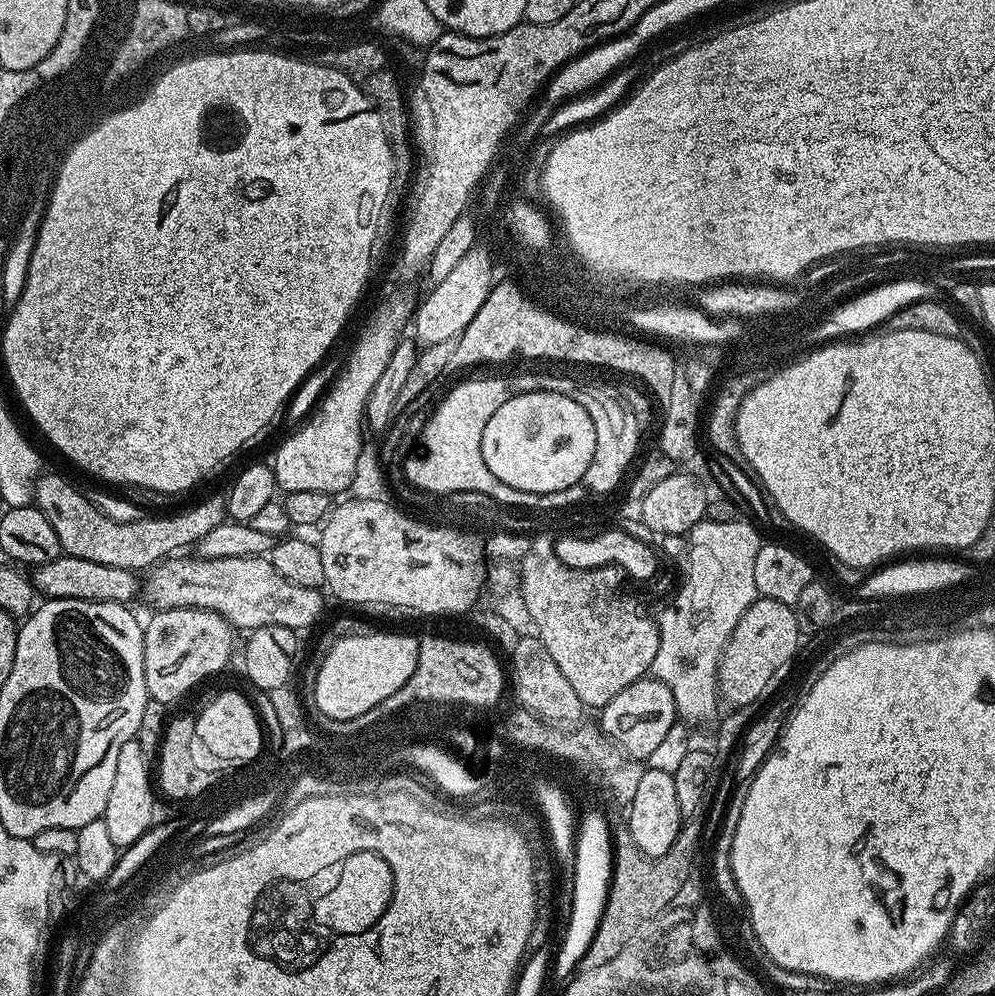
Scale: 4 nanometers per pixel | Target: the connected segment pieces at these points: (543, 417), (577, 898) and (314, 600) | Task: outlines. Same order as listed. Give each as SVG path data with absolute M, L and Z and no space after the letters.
M523 392L504 400L502 406L494 410L490 422L486 422L486 430L482 430L480 449L486 466L495 478L517 490L530 491L537 498L545 498L551 492L566 490L579 483L590 465L595 445L594 422L573 398L550 392Z
M599 817L580 818L576 825L576 853L574 854L573 876L570 881L570 887L572 887L572 894L570 893L571 908L566 915L568 929L565 930L564 934L562 933L560 941L559 950L562 954L558 957L561 971L564 971L569 977L575 973L576 965L586 954L586 950L598 930L604 907L608 901L608 887L614 883L614 876L612 876L612 827L613 825L608 821L599 821Z
M184 554L179 558L161 560L145 576L148 577L142 580L142 596L153 604L153 609L205 608L208 612L217 612L236 630L262 626L301 630L310 627L324 612L321 589L286 582L286 578L274 570L271 559L262 556L202 560Z

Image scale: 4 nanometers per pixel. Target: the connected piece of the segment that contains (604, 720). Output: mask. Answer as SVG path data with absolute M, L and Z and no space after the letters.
M655 678L636 679L633 684L626 686L626 690L622 690L622 694L614 694L614 698L610 698L610 702L606 702L604 707L599 709L598 716L600 716L598 725L601 731L621 752L639 762L647 761L648 756L660 745L662 738L669 733L670 728L678 723L674 694L666 682Z

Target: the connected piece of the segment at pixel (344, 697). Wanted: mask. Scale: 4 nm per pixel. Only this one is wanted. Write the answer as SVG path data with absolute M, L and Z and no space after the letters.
M364 630L360 635L341 636L336 645L320 660L320 669L316 672L316 685L312 688L312 696L316 699L316 712L326 714L334 719L354 719L373 710L383 700L391 701L392 695L414 674L418 666L419 639L404 632L369 632Z

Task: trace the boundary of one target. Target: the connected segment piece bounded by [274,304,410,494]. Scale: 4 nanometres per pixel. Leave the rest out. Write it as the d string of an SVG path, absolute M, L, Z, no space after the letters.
M392 304L385 312L375 313L372 324L359 333L360 341L353 346L348 361L347 358L343 361L339 375L320 397L311 415L297 427L301 427L297 432L290 433L281 442L274 463L276 487L281 493L314 490L335 494L351 489L358 456L366 448L366 402L382 370L386 370L386 362L390 362L390 354L394 354L402 339L400 327L407 316L409 319L410 312L400 304Z

